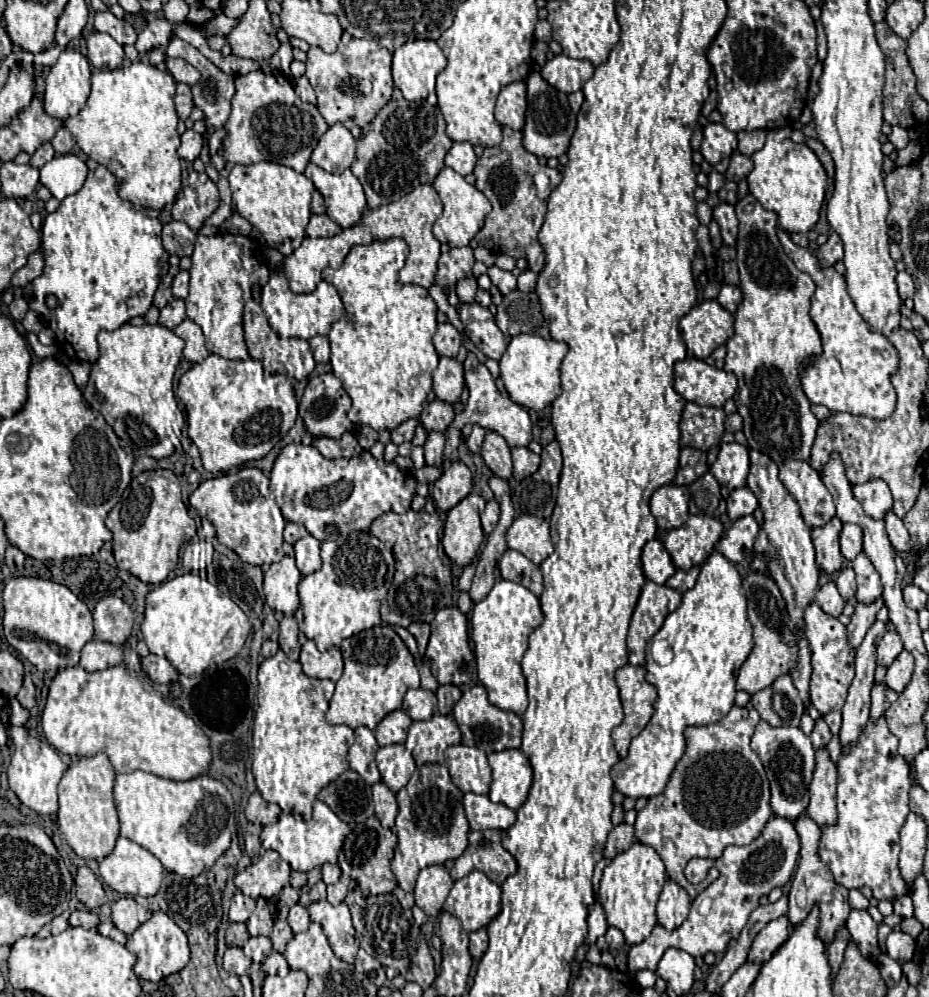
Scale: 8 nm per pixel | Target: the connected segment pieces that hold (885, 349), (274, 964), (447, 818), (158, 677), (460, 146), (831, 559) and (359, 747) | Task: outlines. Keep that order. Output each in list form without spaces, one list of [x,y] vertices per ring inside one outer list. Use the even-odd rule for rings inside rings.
[[[776,228],[778,240],[784,252],[792,258],[796,268],[804,270],[816,282],[812,296],[810,316],[822,336],[822,354],[810,360],[810,366],[802,372],[802,390],[812,404],[822,404],[830,412],[848,412],[854,416],[868,416],[872,420],[886,420],[896,408],[896,392],[892,376],[898,370],[898,352],[882,332],[870,330],[868,322],[860,316],[854,302],[846,292],[846,280],[834,268],[818,268],[816,256],[806,248],[798,248],[790,236]]]
[[[272,952],[272,954],[264,960],[262,968],[264,968],[266,974],[278,974],[278,976],[286,976],[288,970],[290,970],[284,954],[280,954],[280,952]]]
[[[446,764],[420,766],[396,796],[400,806],[400,812],[396,816],[396,834],[402,860],[392,860],[392,872],[398,878],[398,886],[406,892],[412,892],[416,876],[422,868],[454,860],[466,850],[466,836],[470,828],[462,808],[462,790],[458,790],[456,802],[456,786],[448,776]]]
[[[148,654],[146,658],[142,658],[142,668],[148,674],[148,678],[156,684],[164,684],[164,682],[170,682],[170,680],[178,678],[176,668],[162,656]]]
[[[454,142],[452,150],[446,154],[446,166],[456,170],[460,176],[472,174],[474,166],[476,166],[476,154],[472,150],[470,142]]]
[[[838,518],[830,520],[830,524],[826,524],[822,528],[812,530],[816,562],[818,562],[820,570],[824,570],[826,574],[838,572],[844,564],[844,556],[840,552],[840,544],[838,544],[840,530],[842,530],[842,522]]]
[[[360,726],[354,730],[356,732],[356,740],[348,750],[348,764],[352,770],[356,770],[368,784],[376,784],[380,782],[380,772],[376,768],[376,750],[380,748],[374,732],[366,726]]]

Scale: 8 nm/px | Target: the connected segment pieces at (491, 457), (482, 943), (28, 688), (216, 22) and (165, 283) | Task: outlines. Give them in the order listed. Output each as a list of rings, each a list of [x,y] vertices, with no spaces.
[[[486,432],[486,440],[482,444],[482,458],[486,466],[498,478],[510,480],[512,478],[512,458],[506,440],[496,432]]]
[[[480,928],[476,932],[470,932],[470,954],[472,954],[472,958],[480,960],[482,954],[486,952],[486,948],[488,948],[486,928]]]
[[[26,670],[24,674],[24,684],[20,688],[20,692],[16,694],[16,700],[24,706],[24,708],[32,708],[36,704],[36,688],[34,688],[34,682],[32,682],[32,674]]]
[[[224,13],[213,18],[201,27],[205,35],[221,35],[227,36],[231,30],[237,25],[239,19],[231,19],[224,16]]]
[[[164,276],[160,280],[160,286],[158,286],[156,294],[154,294],[154,306],[164,308],[170,300],[174,300],[174,296],[172,296],[172,278],[170,276]]]

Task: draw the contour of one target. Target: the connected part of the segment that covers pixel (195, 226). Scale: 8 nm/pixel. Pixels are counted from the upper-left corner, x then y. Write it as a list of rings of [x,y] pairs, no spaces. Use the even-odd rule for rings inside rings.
[[[190,172],[186,188],[180,190],[174,202],[172,218],[186,222],[194,232],[198,232],[218,206],[220,196],[216,184],[206,176],[206,172]]]

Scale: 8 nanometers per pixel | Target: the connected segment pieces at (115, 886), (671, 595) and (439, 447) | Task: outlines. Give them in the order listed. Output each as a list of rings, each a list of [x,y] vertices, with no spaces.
[[[118,838],[114,850],[100,862],[100,876],[102,880],[116,892],[128,894],[128,896],[154,896],[160,888],[160,882],[164,878],[164,866],[160,860],[142,848],[140,844],[128,840],[128,838]]]
[[[650,580],[644,584],[628,632],[628,662],[632,666],[644,666],[650,638],[660,630],[664,618],[680,606],[680,600],[682,594],[666,584],[660,586]]]
[[[428,432],[426,444],[424,444],[424,456],[426,464],[442,464],[442,450],[444,450],[444,434],[442,432]]]

